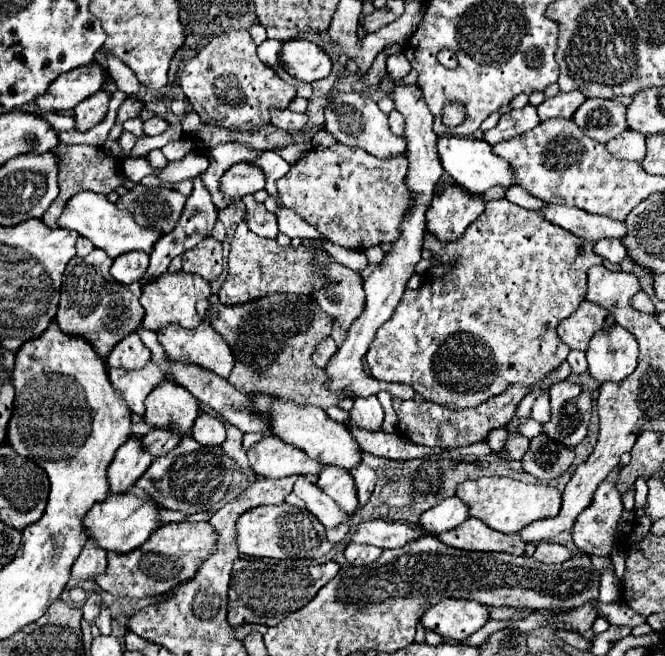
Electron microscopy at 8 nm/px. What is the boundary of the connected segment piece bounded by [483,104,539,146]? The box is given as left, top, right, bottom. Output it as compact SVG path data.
M527 104L521 110L511 110L509 114L503 114L499 118L499 124L483 134L483 140L493 146L501 140L509 140L511 136L519 136L521 132L527 132L537 124L539 124L537 110L531 104Z

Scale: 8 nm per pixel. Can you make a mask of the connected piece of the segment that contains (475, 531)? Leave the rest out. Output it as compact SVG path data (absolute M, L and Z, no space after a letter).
M467 518L457 528L437 534L437 538L443 544L449 544L453 548L461 550L481 550L481 552L507 552L513 556L525 554L525 542L519 538L519 534L499 534L487 524L481 524L481 520Z

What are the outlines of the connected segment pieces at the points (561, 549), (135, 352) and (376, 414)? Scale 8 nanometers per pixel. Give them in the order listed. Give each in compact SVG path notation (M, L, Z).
M553 542L537 544L537 550L533 554L533 560L543 562L543 564L561 564L561 562L565 562L569 558L571 558L571 552L565 546L553 544Z
M133 332L133 334L129 334L129 338L123 338L115 346L115 350L107 356L107 366L123 368L123 370L137 370L137 368L143 368L149 360L151 360L149 348Z
M369 396L369 398L355 398L355 406L349 412L349 426L353 428L365 428L371 432L381 430L381 422L383 422L383 408L377 400L377 396Z

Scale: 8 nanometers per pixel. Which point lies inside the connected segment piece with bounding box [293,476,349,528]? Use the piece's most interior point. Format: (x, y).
(318, 503)

